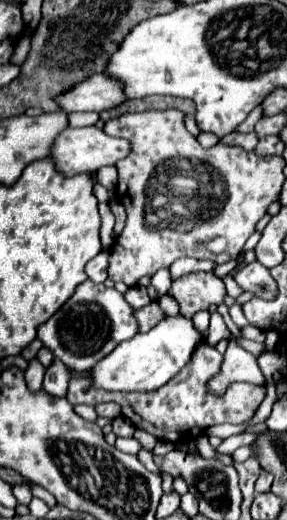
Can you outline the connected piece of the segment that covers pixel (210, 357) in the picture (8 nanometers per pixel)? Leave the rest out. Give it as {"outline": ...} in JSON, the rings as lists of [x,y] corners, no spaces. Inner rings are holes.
{"outline":[[[202,343],[192,361],[172,379],[168,385],[152,391],[152,393],[108,393],[106,389],[96,389],[86,377],[74,375],[68,387],[66,399],[72,405],[78,403],[88,403],[88,405],[98,405],[102,401],[114,401],[122,407],[122,415],[132,421],[136,429],[152,433],[160,441],[168,443],[186,443],[202,435],[208,427],[218,425],[218,423],[246,423],[252,419],[256,409],[266,397],[266,387],[264,385],[252,385],[252,383],[232,383],[228,385],[224,395],[214,395],[208,391],[208,381],[220,371],[222,365],[222,355]]]}

